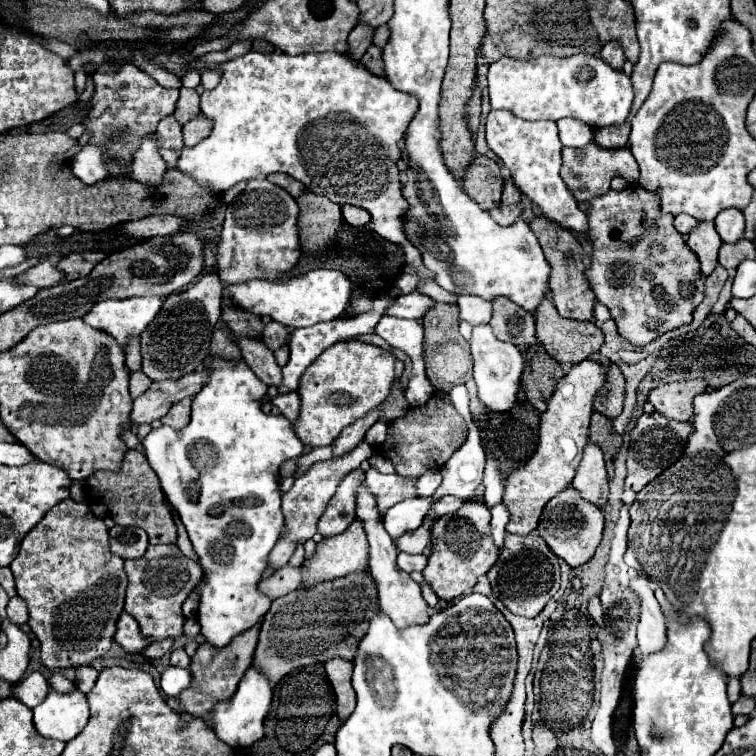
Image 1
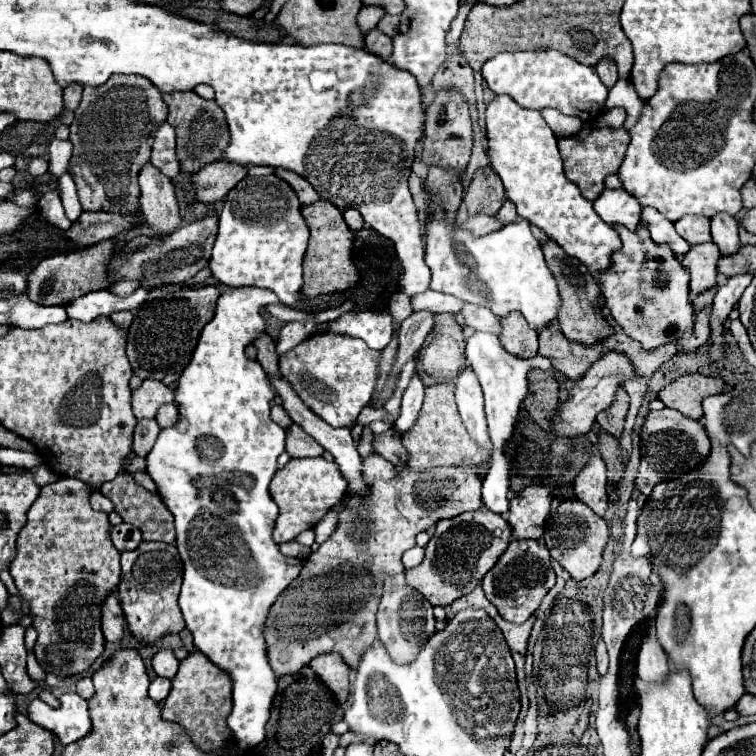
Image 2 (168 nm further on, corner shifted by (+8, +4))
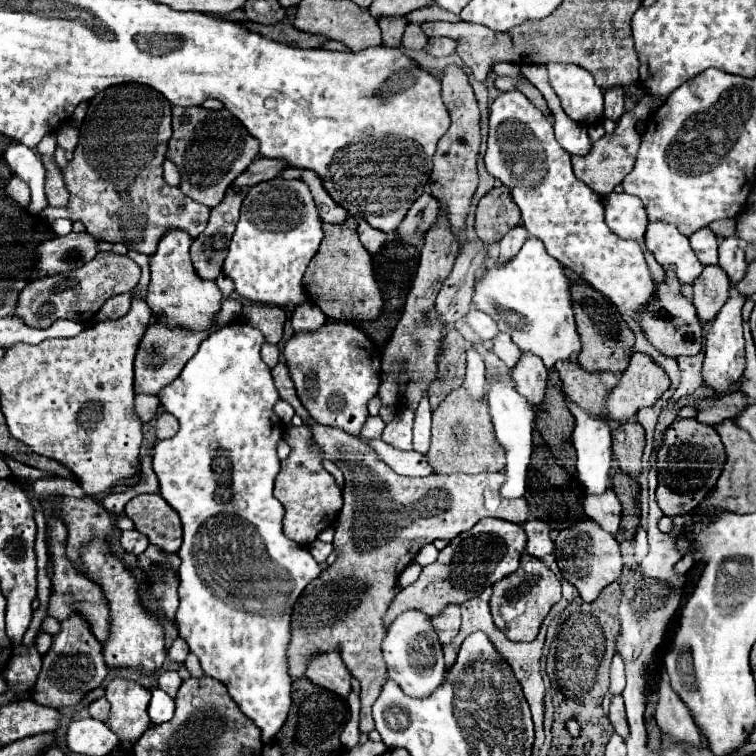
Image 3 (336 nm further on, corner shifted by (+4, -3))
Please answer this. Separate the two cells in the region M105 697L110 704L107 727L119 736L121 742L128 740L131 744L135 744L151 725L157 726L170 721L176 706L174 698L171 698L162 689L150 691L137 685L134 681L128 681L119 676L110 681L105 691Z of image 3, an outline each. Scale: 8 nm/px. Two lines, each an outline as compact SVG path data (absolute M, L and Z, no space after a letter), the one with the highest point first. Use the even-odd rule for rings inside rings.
M116 676L106 688L105 697L110 704L107 727L119 736L121 742L128 740L135 744L151 726L148 705L152 691L134 681Z
M162 689L152 691L152 699L148 705L148 715L152 726L170 721L175 711L175 700Z

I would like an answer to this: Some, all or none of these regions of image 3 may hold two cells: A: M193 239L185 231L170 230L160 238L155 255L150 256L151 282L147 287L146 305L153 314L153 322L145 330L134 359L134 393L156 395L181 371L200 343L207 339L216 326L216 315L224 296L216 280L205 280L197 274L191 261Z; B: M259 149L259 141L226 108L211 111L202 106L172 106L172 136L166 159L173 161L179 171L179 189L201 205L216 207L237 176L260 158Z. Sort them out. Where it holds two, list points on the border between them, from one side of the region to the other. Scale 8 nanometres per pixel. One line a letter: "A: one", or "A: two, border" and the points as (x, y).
A: two, border (154, 320), (160, 317), (171, 329), (180, 327), (186, 331), (209, 331)
B: one

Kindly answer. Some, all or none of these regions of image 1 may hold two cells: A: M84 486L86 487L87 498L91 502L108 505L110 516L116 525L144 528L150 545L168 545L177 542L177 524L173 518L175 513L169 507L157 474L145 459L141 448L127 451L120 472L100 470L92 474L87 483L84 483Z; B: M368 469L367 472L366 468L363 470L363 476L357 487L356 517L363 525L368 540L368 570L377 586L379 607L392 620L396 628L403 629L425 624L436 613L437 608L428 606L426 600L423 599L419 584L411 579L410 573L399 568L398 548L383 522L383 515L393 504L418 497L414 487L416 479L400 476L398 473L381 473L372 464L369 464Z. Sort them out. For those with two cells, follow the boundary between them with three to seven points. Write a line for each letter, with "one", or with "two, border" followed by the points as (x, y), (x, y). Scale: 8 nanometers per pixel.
A: one
B: two, border (361, 477), (365, 480), (366, 485), (374, 496), (376, 506), (382, 515)

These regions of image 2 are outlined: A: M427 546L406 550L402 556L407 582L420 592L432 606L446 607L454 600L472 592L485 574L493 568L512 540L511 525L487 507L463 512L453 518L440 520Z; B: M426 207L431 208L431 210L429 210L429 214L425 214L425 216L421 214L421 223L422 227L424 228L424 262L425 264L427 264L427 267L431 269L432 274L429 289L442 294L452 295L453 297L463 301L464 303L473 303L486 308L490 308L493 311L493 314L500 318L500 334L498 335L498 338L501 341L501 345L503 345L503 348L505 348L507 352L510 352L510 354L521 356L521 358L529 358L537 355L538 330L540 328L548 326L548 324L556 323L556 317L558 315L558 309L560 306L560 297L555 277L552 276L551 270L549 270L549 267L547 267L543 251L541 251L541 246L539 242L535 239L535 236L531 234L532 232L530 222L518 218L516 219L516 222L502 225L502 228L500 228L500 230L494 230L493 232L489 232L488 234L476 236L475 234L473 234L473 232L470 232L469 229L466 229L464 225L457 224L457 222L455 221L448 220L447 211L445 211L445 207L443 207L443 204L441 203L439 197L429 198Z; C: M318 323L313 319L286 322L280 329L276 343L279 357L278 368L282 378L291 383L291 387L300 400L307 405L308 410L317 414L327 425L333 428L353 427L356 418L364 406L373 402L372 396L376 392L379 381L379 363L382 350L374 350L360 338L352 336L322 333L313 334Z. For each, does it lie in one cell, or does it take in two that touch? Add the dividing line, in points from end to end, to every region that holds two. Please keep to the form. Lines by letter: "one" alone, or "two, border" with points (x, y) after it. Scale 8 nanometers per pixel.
A: two, border (424, 548), (424, 554), (420, 562), (406, 569)
B: two, border (501, 319), (510, 311), (515, 310), (537, 331)
C: two, border (312, 334), (295, 347), (279, 357)

